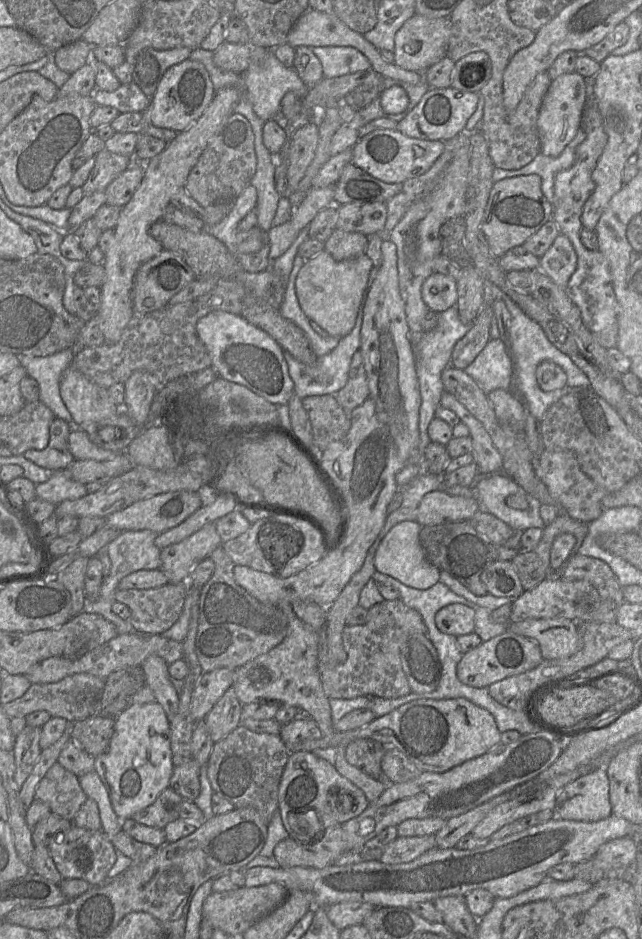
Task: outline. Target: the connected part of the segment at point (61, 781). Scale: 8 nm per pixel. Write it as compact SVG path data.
M57 762L35 790L35 800L47 804L51 813L71 821L87 798L79 777Z

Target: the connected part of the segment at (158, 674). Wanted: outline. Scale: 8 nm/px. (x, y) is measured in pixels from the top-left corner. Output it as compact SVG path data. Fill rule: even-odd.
M151 655L145 659L142 669L145 674L146 685L154 693L171 723L178 713L180 697L170 681L168 664L159 656Z

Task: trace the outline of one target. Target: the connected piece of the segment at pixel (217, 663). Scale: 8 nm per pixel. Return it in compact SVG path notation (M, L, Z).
M221 546L209 558L215 568L200 590L196 654L204 672L220 668L236 670L278 646L286 637L288 621L277 605L260 602L234 579L234 562Z

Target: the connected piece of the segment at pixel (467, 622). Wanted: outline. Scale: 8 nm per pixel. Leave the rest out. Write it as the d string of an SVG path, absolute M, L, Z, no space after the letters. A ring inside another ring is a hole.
M449 604L436 613L435 624L444 634L456 637L470 634L474 632L475 611L464 604Z

